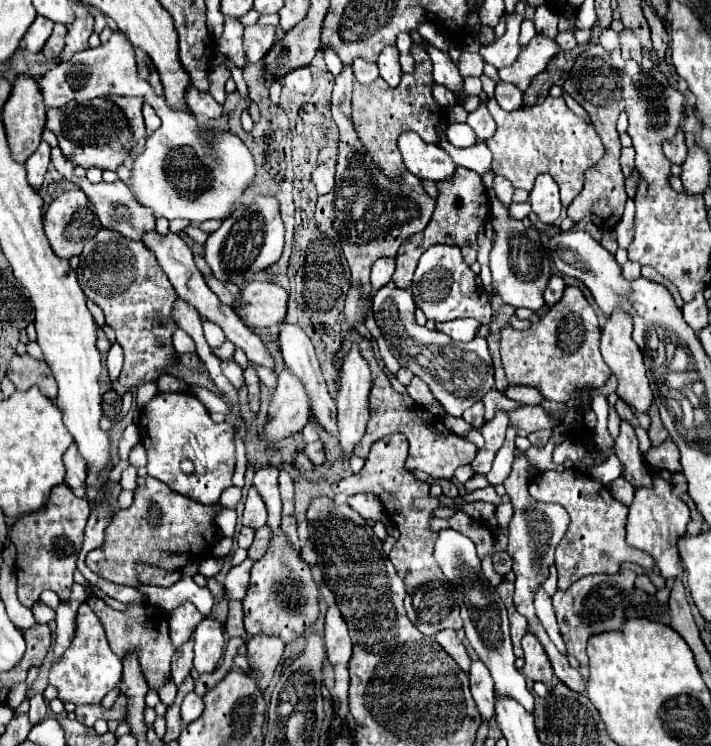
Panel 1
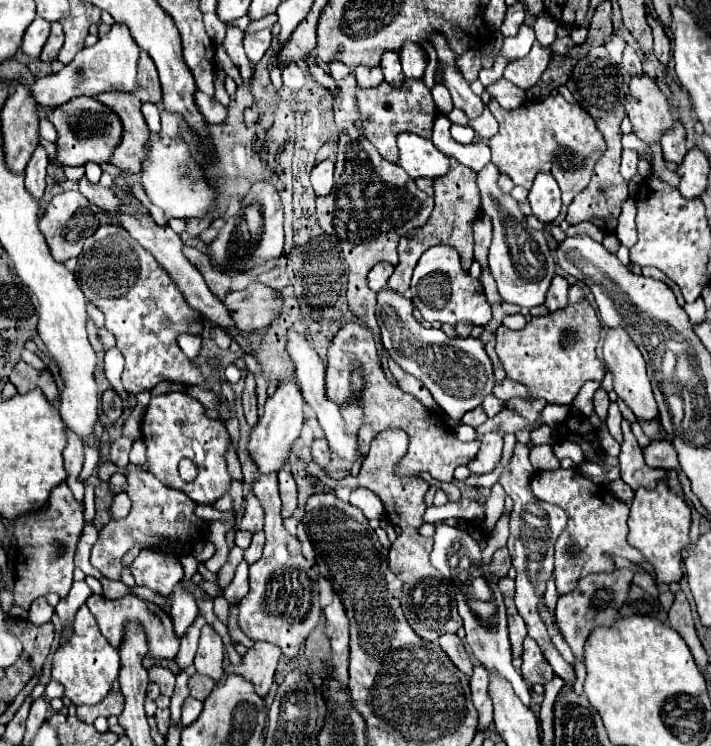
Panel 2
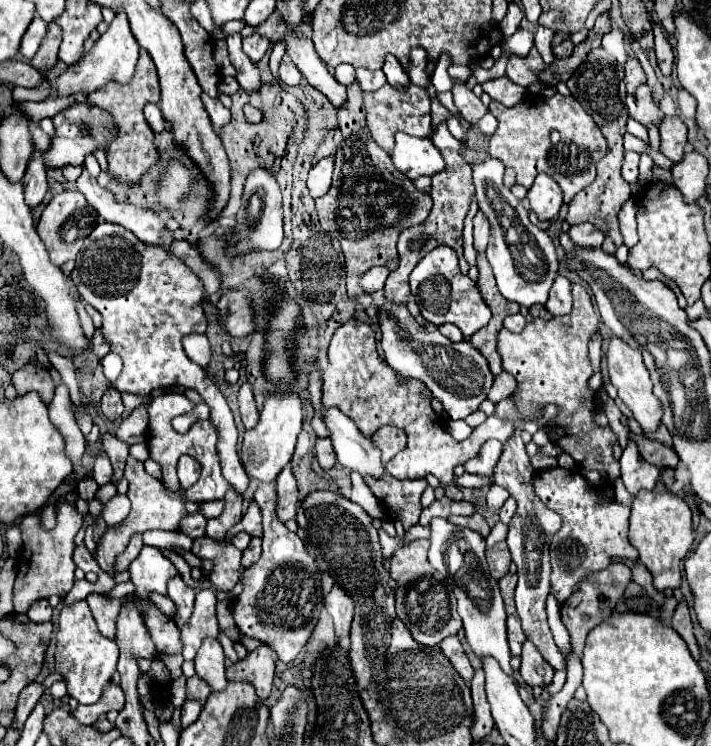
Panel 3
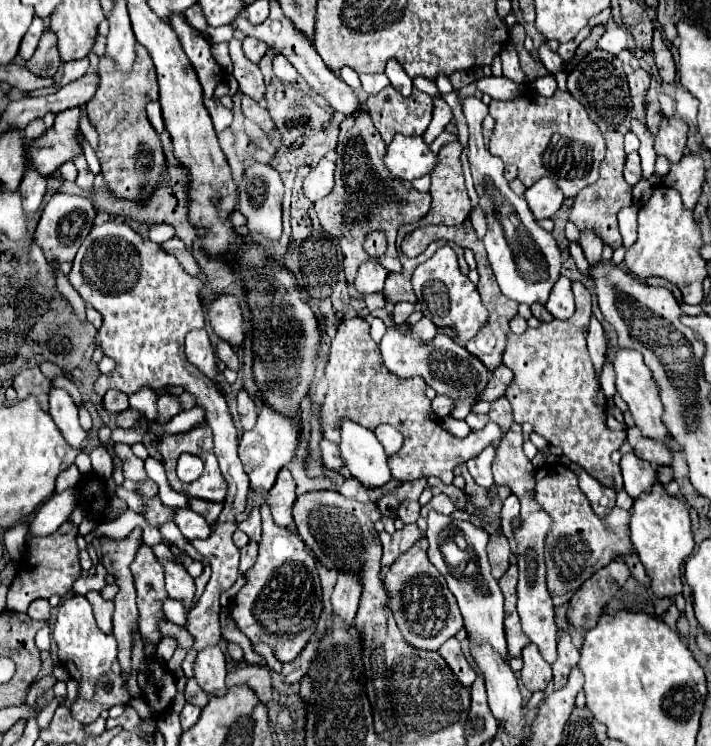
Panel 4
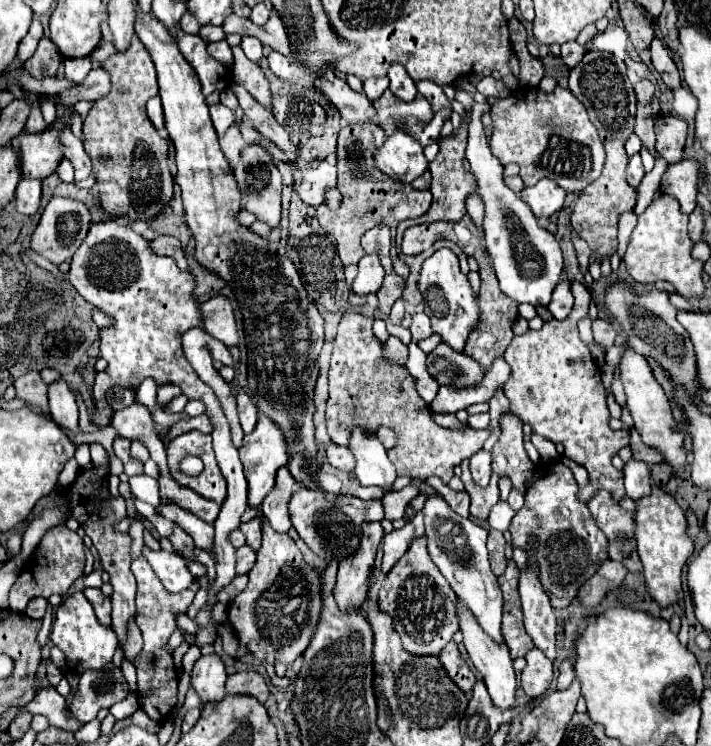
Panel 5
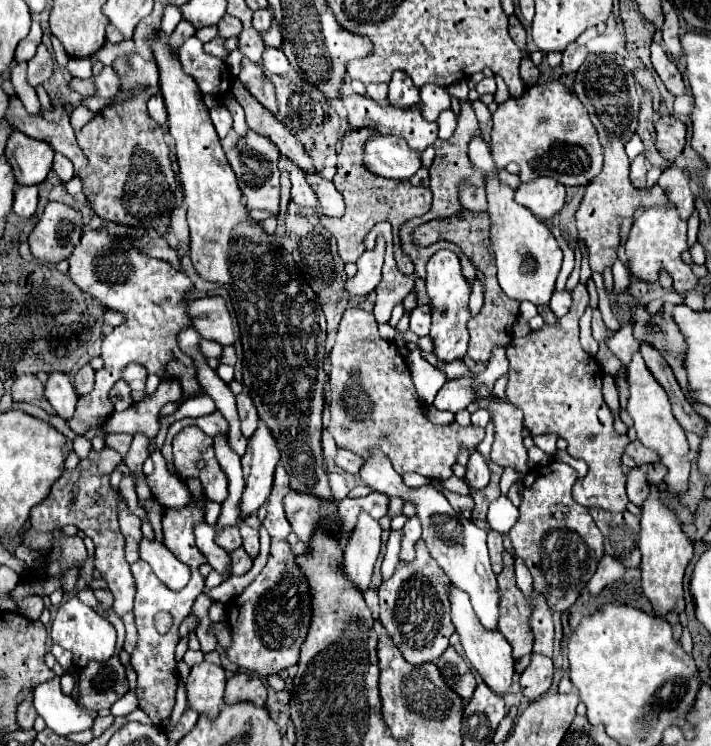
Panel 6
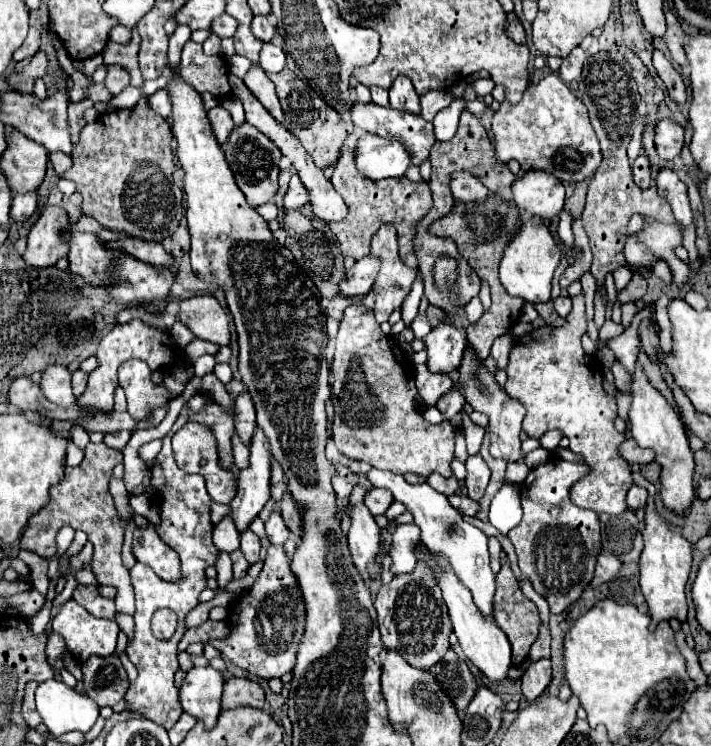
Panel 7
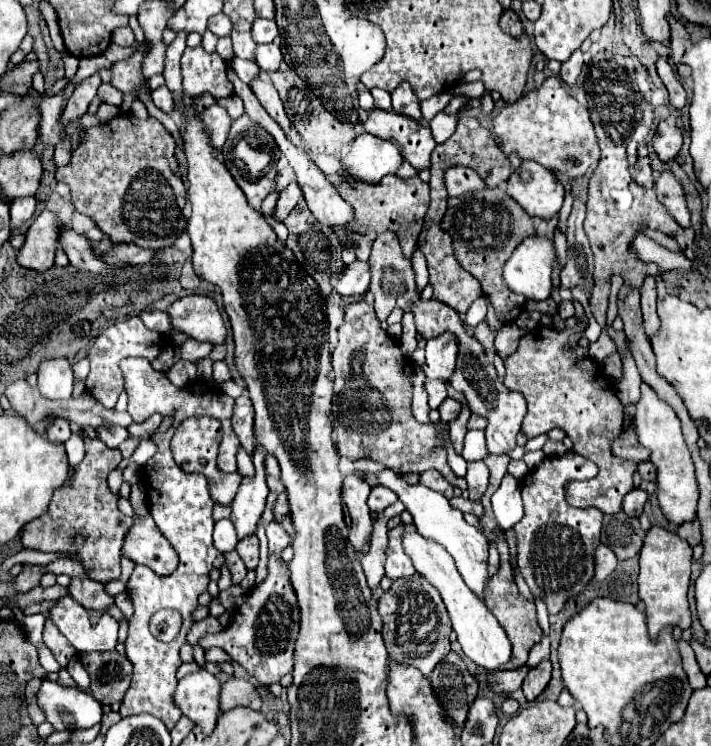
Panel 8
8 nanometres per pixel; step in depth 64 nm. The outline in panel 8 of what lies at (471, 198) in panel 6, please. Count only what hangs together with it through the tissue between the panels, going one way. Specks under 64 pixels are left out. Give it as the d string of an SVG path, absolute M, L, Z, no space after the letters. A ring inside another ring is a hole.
M462 166L450 168L444 180L446 180L446 188L450 196L464 196L466 192L486 188L484 180L480 180L480 176L472 168L462 168Z

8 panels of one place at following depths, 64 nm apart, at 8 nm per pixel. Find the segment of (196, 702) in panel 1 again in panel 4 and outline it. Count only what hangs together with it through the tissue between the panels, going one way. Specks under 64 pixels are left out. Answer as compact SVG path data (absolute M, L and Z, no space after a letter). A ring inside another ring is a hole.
M186 704L182 714L180 714L180 722L182 722L182 730L188 730L192 724L198 722L198 716L200 716L200 708L194 706L194 704Z

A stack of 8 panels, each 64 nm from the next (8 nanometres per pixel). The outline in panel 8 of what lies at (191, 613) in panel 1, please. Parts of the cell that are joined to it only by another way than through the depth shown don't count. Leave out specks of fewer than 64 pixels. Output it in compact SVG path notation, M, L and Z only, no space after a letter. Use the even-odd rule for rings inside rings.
M134 484L130 502L136 510L138 518L134 520L130 532L124 540L122 554L128 556L130 560L134 560L136 564L144 564L144 566L152 568L160 576L170 576L178 566L176 550L168 544L168 540L164 540L164 536L156 528L144 500L146 500L144 486Z

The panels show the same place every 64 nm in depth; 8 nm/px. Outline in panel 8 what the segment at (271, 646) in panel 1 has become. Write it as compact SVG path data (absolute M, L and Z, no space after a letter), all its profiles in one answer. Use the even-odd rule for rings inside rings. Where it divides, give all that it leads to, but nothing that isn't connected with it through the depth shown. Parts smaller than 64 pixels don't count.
M230 676L224 684L222 684L222 694L220 694L220 708L224 710L232 710L236 706L246 706L252 710L260 710L262 706L262 698L258 694L258 690L242 678L234 678Z

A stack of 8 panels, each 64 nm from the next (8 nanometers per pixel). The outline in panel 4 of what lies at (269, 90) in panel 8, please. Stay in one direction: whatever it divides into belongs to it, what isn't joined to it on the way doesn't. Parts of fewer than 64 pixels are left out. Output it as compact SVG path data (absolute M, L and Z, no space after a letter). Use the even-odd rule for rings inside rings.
M232 38L230 42L230 58L234 62L234 78L240 84L240 90L250 96L252 100L262 100L264 98L264 80L262 80L262 72L260 68L250 62L244 52L242 52L242 42Z

